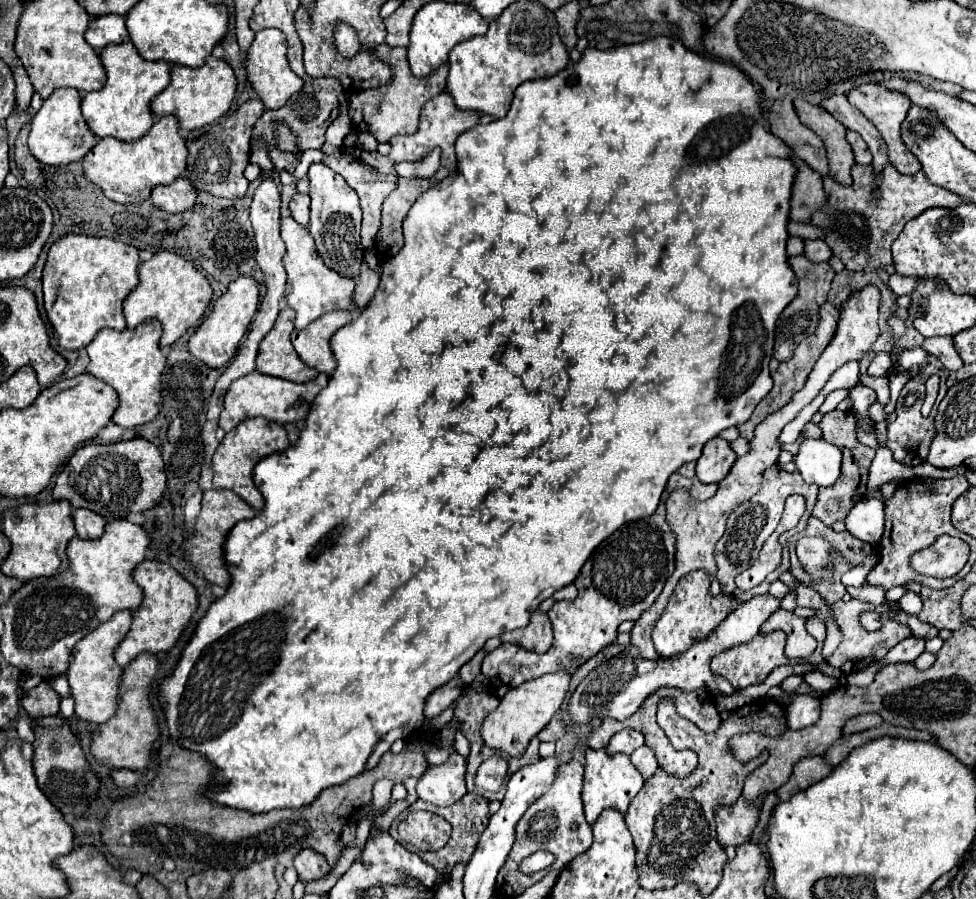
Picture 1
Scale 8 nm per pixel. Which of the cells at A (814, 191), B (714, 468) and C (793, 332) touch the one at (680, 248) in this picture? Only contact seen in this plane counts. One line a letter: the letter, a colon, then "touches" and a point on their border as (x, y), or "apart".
A: touches (792, 184)
B: touches (704, 445)
C: touches (786, 305)

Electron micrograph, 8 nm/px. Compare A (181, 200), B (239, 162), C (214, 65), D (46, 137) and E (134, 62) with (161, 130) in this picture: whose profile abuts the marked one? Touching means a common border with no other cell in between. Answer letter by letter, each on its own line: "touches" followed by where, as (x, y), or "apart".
A: touches (162, 184)
B: touches (187, 154)
C: touches (171, 115)
D: touches (89, 150)
E: touches (128, 141)

